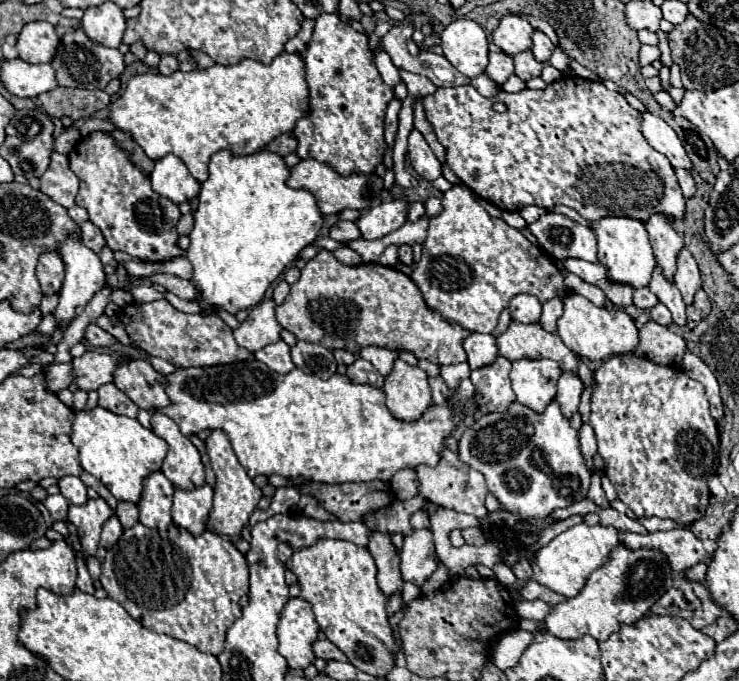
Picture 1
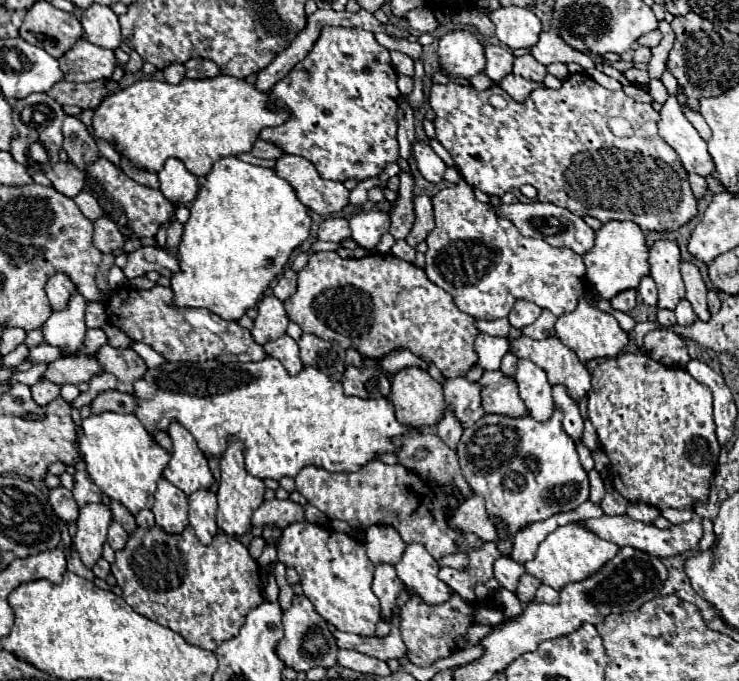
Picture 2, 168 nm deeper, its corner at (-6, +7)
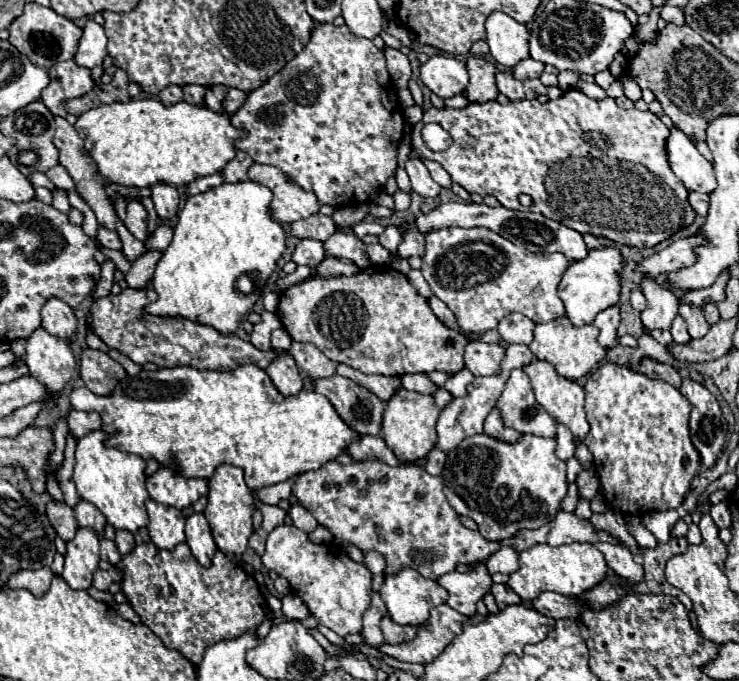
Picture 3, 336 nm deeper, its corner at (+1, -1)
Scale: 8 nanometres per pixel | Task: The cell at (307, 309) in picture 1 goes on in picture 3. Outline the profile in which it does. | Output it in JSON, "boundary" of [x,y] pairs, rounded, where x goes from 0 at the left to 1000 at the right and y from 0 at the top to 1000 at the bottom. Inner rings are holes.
{"boundary":[[[528,388],[501,391],[479,405],[436,408],[425,402],[411,414],[398,417],[382,429],[376,464],[395,499],[419,502],[428,511],[433,511],[447,529],[471,535],[493,549],[547,552],[595,543],[612,552],[628,540],[628,511],[633,499],[622,493],[617,485],[601,479],[601,473],[593,470],[585,458],[579,441],[571,438],[566,426],[552,414],[552,408],[533,396]]]}

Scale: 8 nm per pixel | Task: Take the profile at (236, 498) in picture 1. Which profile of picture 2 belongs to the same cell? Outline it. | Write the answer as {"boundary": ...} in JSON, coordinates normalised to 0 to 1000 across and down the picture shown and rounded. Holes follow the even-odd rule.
{"boundary":[[[318,643],[310,649],[296,681],[299,681],[299,711],[294,720],[294,734],[296,734],[294,772],[310,787],[326,787],[326,784],[340,778],[340,755],[356,740],[359,711],[332,690],[329,658]]]}

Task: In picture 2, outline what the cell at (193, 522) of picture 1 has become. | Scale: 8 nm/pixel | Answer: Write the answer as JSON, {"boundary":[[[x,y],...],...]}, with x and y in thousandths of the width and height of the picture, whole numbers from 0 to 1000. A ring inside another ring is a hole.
{"boundary":[[[269,720],[256,728],[256,769],[275,799],[286,799],[288,787],[294,784],[291,752],[294,731],[288,722]]]}

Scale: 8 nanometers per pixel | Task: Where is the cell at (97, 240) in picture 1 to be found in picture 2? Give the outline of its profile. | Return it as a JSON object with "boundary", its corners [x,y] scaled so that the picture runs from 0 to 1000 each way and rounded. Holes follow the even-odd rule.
{"boundary":[[[137,317],[134,323],[126,326],[126,332],[129,332],[126,355],[129,355],[129,361],[131,361],[139,373],[166,364],[169,347],[164,344],[164,338],[158,335],[158,329],[156,329],[153,323],[147,323],[145,317]]]}

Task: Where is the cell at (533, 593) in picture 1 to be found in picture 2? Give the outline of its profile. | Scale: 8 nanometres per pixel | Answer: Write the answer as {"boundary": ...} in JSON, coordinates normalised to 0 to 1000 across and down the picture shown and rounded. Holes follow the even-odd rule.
{"boundary":[[[708,843],[708,846],[702,849],[697,875],[702,878],[705,887],[713,887],[713,884],[719,884],[719,881],[724,878],[724,869],[727,869],[729,860],[732,860],[732,855],[729,855],[724,846],[719,846],[719,843]]]}

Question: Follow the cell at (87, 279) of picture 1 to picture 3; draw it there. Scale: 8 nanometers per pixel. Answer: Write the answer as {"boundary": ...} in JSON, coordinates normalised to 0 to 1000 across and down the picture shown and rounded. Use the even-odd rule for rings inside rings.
{"boundary":[[[60,482],[46,485],[38,496],[32,532],[41,540],[41,549],[62,564],[68,581],[81,576],[103,546],[95,502],[65,490]]]}

